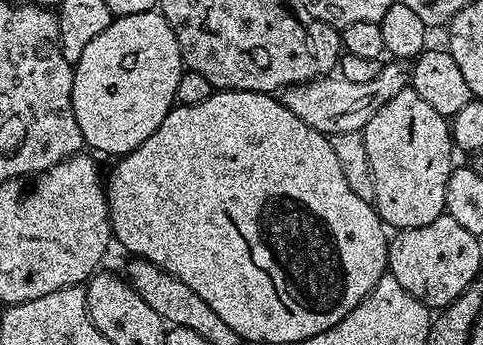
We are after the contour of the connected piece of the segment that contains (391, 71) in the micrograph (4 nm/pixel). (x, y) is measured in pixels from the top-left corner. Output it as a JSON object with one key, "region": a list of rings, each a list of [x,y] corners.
{"region":[[[386,62],[381,65],[372,78],[372,82],[348,82],[341,75],[323,75],[308,84],[293,84],[281,93],[280,99],[285,108],[292,110],[300,122],[312,126],[312,130],[325,134],[327,137],[349,132],[361,132],[384,102],[392,102],[400,90],[408,87],[408,68],[402,62]]]}

